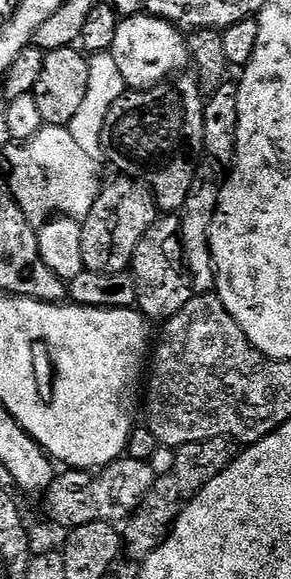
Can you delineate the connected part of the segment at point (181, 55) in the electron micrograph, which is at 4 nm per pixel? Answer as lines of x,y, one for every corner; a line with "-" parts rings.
158,16
124,17
117,25
110,53
115,58
126,87
132,91
153,88
182,71
182,67
191,60
184,33

